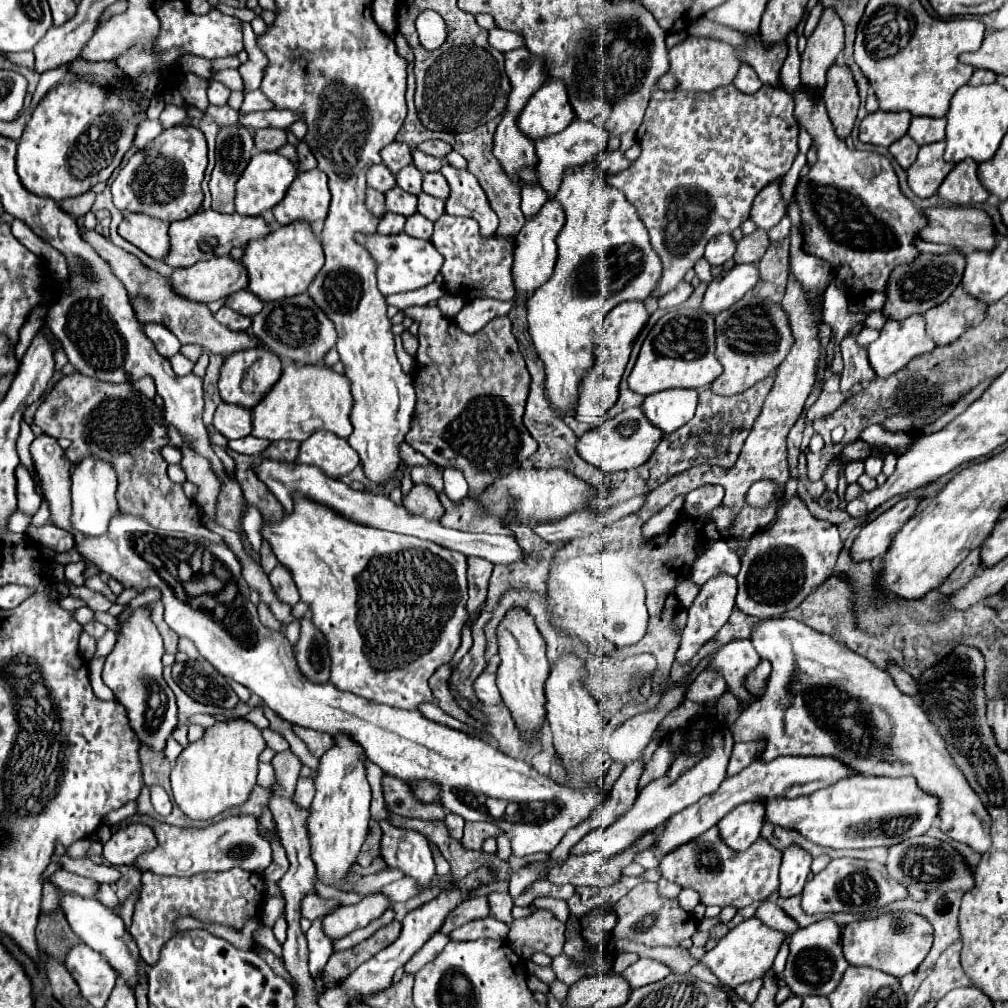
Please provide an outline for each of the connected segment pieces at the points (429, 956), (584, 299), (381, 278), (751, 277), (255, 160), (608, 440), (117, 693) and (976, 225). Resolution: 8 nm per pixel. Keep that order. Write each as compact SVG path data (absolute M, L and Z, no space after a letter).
M434 934L418 952L416 952L416 956L404 966L404 974L410 974L410 976L414 976L422 966L426 966L428 962L432 962L442 950L444 950L444 946L448 944L450 940L448 940L448 936L446 934Z
M584 164L572 174L566 174L556 200L564 208L566 222L556 238L558 260L552 278L540 286L530 300L526 300L527 323L530 336L534 340L536 352L546 368L546 394L548 400L562 412L562 416L574 408L578 400L578 390L582 374L594 364L594 336L596 324L606 318L606 314L624 300L646 300L658 286L662 274L660 256L652 250L646 226L640 222L636 208L624 198L616 188L604 182L604 172Z
M404 232L396 234L396 236L382 236L382 234L364 236L364 234L360 234L358 242L368 246L370 254L378 262L378 290L384 296L398 294L398 292L410 292L410 290L418 290L422 286L428 286L430 282L434 282L434 278L440 272L440 266L444 262L444 258L432 246L432 242L412 238Z
M740 264L732 270L714 278L706 290L702 308L708 314L718 314L738 302L748 290L752 290L760 280L756 264Z
M260 152L252 156L248 168L242 172L236 184L236 212L244 216L258 216L264 210L272 210L284 198L296 174L298 174L298 166L276 152Z
M628 408L622 414L600 424L598 428L592 428L586 434L582 434L576 442L576 452L580 454L580 458L584 458L584 462L596 466L604 474L622 472L644 464L650 458L650 454L656 450L660 440L662 440L662 430L652 426L640 408Z
M140 606L134 610L128 622L120 624L120 634L114 650L106 656L102 680L114 692L114 698L126 708L128 722L140 744L146 744L156 754L164 750L168 736L178 726L176 698L162 678L162 654L164 644L156 626L152 626L150 612Z
M936 206L936 208L924 208L922 214L926 216L926 226L918 230L918 238L934 244L948 244L958 250L992 250L998 242L998 236L994 232L992 220L988 214L984 214L978 208L964 208L964 206Z

